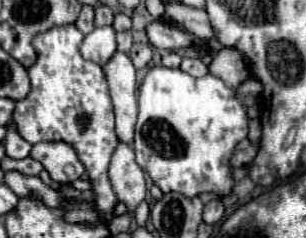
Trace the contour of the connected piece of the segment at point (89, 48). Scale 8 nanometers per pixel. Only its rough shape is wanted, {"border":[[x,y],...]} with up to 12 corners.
{"border":[[95,27],[79,51],[103,67],[117,51],[115,29]]}

